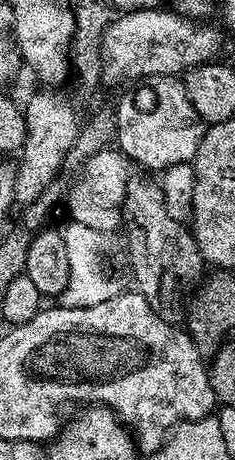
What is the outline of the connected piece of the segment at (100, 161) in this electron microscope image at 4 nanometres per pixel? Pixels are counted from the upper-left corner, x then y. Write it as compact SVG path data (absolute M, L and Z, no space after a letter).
M115 147L101 148L84 161L87 162L84 163L75 186L68 191L67 197L65 193L65 205L67 201L67 209L71 212L70 220L85 223L85 227L94 229L100 235L106 235L120 228L123 220L123 200L133 177L130 169L132 166Z

